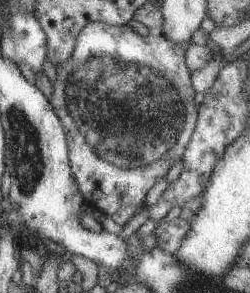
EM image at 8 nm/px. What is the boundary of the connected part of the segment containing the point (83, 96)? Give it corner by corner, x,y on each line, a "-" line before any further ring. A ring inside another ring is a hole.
92,22
86,27
83,27
83,31
79,33
73,55
63,65
57,67
57,81
53,82
53,95
51,95
50,103
65,129
68,157
73,179
75,179
79,193
81,193
83,202
87,206
94,210
103,211
122,227
136,215
136,212
138,212
144,203
148,191
155,183
164,176
167,176
171,167
182,160
185,149
194,133
198,119
198,110
194,101
196,93
193,90
193,85
191,85
191,71
185,64
185,49
187,48
175,46
160,32
152,32
148,37
140,37
127,24
123,26
111,26
105,23

